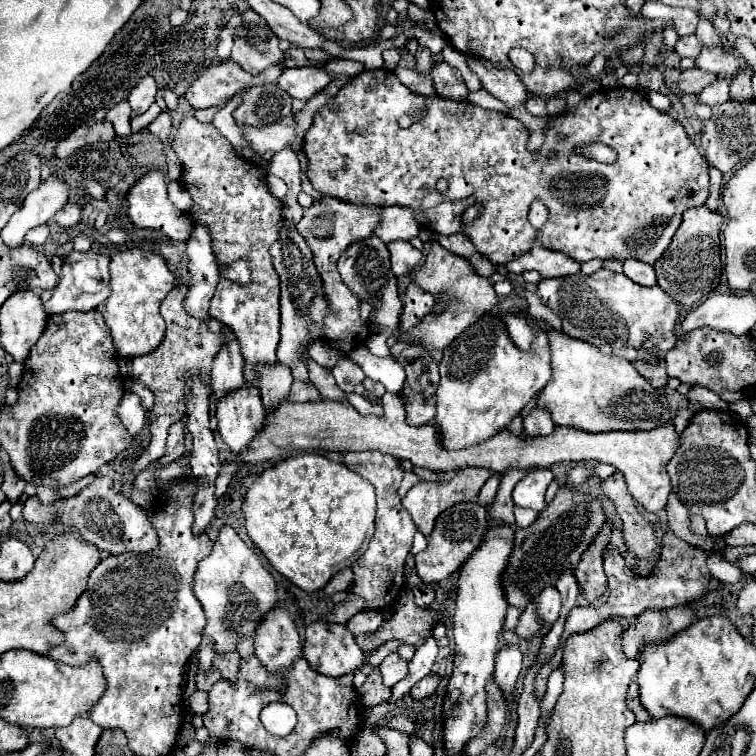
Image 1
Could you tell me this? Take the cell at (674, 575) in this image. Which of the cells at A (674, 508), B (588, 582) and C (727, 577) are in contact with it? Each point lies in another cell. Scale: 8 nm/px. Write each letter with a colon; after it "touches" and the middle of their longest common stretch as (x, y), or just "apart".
A: touches (688, 543)
B: touches (604, 573)
C: touches (708, 566)

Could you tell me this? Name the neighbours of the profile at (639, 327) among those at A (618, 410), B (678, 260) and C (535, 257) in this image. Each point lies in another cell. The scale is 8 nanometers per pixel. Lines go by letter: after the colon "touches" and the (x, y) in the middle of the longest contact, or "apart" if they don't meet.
A: touches (580, 339)
B: touches (665, 291)
C: touches (560, 276)

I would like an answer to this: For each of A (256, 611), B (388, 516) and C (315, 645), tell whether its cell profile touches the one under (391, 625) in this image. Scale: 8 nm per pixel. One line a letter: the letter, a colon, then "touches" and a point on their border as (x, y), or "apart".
A: apart
B: touches (398, 595)
C: touches (360, 646)

